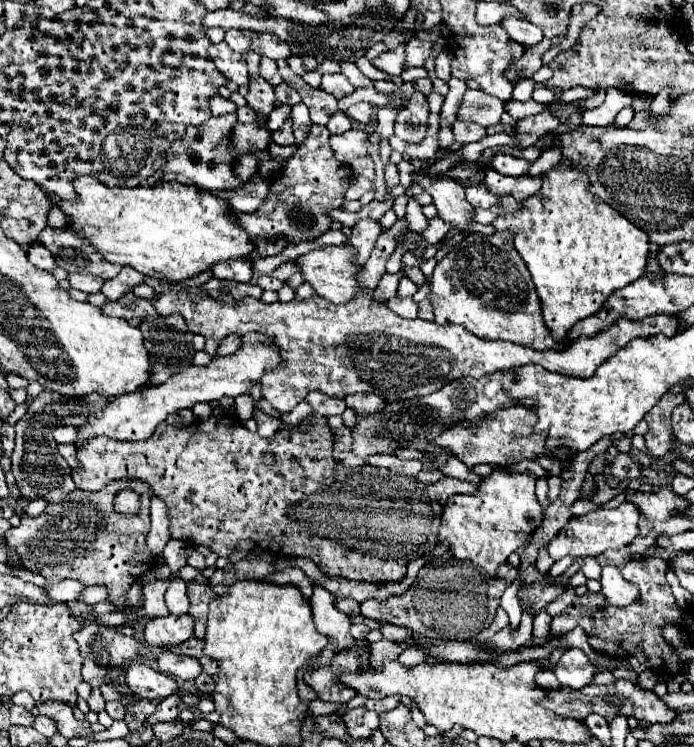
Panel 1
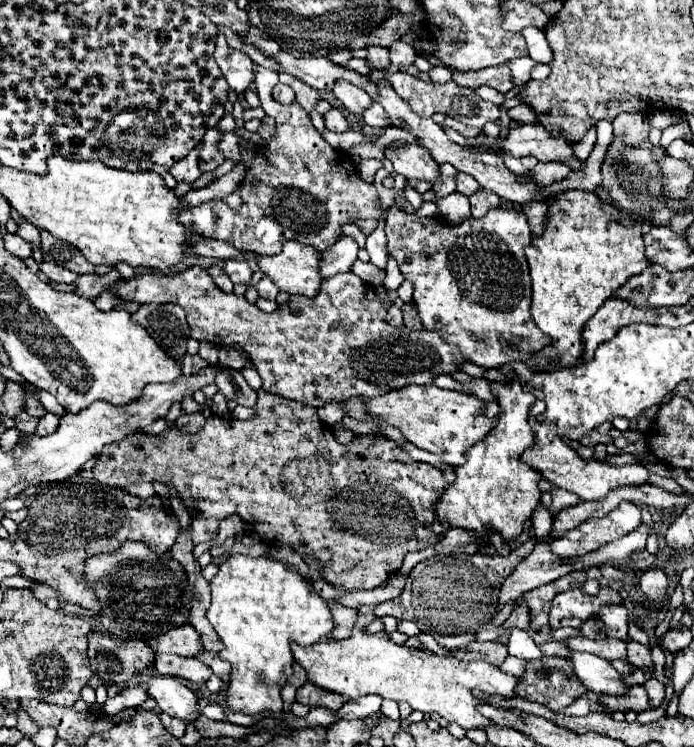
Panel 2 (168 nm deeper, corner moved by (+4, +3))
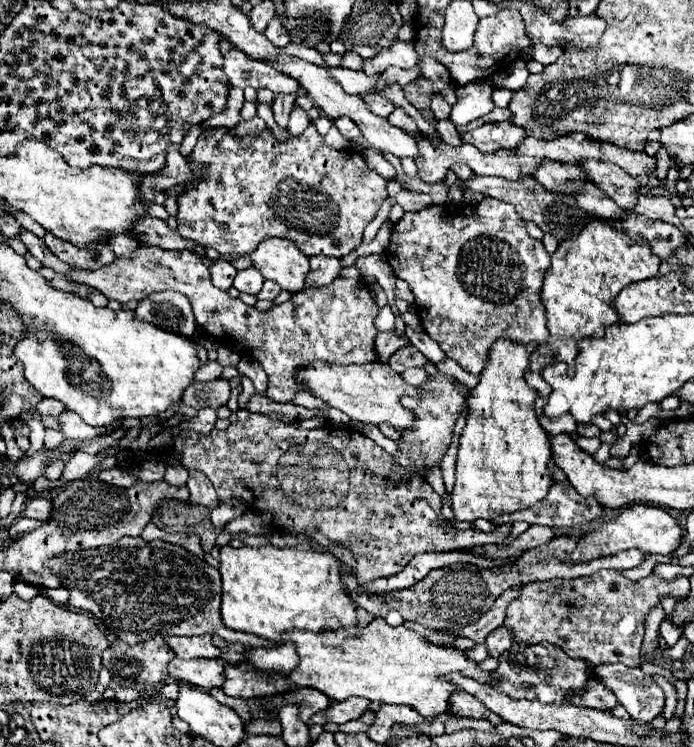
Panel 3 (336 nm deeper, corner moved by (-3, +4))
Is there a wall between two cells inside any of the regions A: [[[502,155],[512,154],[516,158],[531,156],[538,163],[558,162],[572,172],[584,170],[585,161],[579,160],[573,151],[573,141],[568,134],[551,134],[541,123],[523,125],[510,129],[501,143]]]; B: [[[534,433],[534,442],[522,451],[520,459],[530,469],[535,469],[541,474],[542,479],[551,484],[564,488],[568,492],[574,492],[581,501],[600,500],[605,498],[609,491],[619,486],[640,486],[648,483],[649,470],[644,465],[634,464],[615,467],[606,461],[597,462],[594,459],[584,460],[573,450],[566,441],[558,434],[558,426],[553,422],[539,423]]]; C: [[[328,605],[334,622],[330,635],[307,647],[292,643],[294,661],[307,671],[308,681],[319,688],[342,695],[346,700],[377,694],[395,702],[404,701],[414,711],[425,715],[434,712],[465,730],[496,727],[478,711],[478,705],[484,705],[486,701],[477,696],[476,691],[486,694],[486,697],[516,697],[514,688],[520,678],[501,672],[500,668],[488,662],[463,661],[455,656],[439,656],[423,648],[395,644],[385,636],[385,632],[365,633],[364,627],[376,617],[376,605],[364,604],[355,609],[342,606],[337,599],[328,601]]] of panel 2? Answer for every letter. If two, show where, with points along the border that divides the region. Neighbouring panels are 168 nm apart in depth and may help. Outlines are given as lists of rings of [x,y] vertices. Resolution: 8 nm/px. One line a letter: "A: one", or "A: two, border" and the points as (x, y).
A: one
B: one
C: two, border (358, 609), (356, 621), (347, 637), (341, 639), (327, 638)

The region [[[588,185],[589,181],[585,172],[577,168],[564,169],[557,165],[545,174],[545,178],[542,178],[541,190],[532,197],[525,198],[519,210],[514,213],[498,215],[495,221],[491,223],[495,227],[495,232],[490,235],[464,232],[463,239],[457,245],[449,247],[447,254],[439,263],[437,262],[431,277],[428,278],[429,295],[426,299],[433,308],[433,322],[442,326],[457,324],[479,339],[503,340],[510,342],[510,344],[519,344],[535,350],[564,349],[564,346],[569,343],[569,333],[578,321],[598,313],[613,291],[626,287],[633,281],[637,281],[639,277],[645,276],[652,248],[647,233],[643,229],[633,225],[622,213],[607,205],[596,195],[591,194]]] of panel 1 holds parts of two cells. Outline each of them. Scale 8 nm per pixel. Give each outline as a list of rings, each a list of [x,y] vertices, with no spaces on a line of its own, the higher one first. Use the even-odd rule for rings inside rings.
[[[557,165],[545,174],[545,178],[542,178],[541,190],[535,193],[532,197],[525,198],[519,210],[514,213],[499,214],[495,221],[491,223],[497,231],[509,231],[514,233],[515,249],[517,249],[519,255],[521,255],[521,258],[525,261],[525,264],[527,264],[527,270],[532,277],[537,296],[541,302],[545,326],[549,329],[551,337],[553,337],[555,341],[558,341],[558,343],[564,345],[569,343],[568,336],[572,327],[574,327],[578,321],[582,321],[582,319],[591,317],[591,315],[598,313],[613,291],[626,287],[630,283],[633,283],[633,281],[637,281],[639,277],[645,276],[646,266],[652,248],[647,233],[645,233],[643,229],[633,225],[633,223],[626,219],[622,213],[619,213],[619,211],[613,209],[610,205],[607,205],[605,201],[602,201],[602,199],[599,199],[596,195],[591,194],[588,185],[589,181],[585,172],[577,168],[564,169]]]
[[[495,230],[490,235],[464,232],[463,239],[449,247],[447,254],[437,262],[428,282],[429,295],[426,299],[432,305],[433,322],[437,325],[457,324],[479,339],[503,340],[535,350],[564,349],[565,345],[555,341],[545,326],[540,299],[527,264],[515,249],[513,232]]]

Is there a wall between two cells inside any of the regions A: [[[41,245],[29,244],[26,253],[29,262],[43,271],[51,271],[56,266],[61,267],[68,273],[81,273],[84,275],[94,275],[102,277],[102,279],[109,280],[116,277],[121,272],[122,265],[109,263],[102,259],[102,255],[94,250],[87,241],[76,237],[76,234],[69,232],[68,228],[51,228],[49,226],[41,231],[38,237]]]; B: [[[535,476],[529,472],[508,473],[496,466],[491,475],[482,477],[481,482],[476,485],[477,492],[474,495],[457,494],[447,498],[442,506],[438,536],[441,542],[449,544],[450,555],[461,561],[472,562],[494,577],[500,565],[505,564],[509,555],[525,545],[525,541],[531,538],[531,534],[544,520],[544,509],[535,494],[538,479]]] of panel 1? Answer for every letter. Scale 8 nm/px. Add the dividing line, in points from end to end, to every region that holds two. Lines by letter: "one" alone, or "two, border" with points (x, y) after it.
A: two, border (41, 244), (50, 252), (56, 265)
B: one

